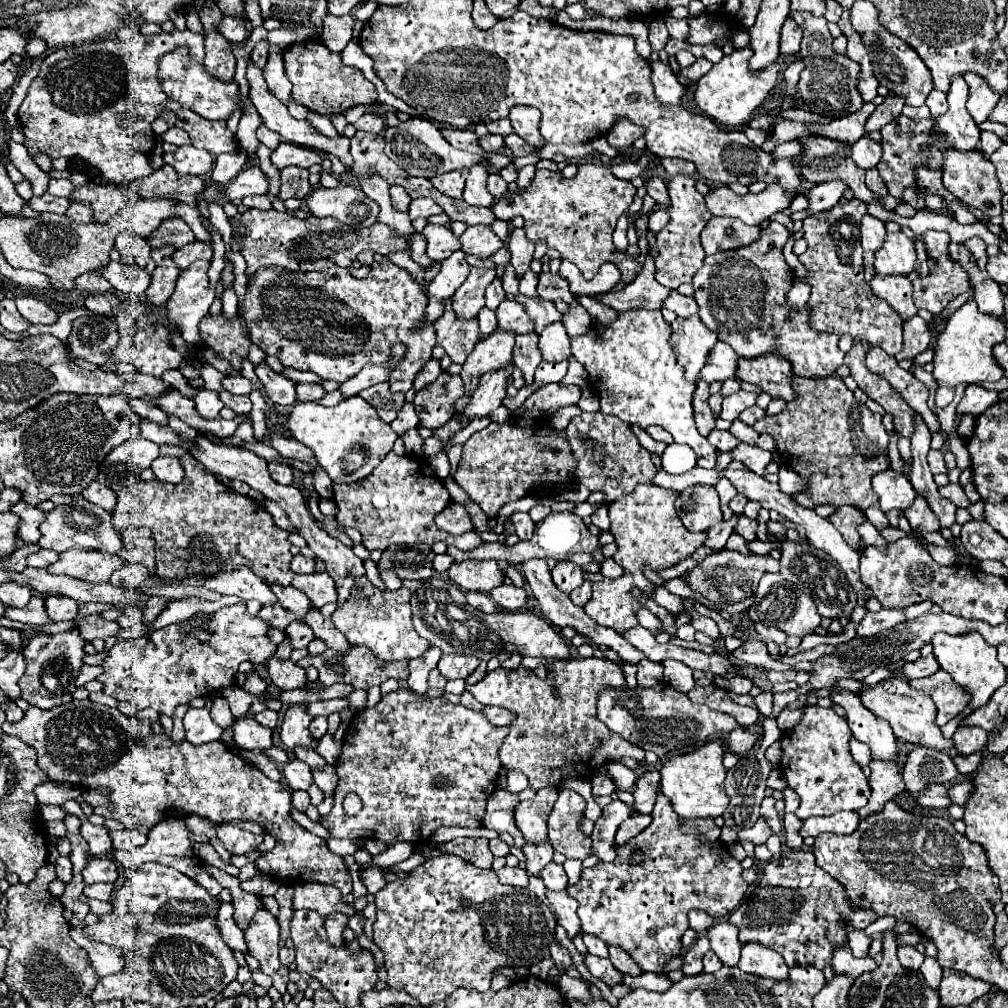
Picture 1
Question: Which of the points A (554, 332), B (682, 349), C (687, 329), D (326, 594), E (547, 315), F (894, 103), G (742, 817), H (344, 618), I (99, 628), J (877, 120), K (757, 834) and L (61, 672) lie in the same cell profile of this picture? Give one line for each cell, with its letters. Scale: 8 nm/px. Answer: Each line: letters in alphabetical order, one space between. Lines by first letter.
A
B C
D
E
F J
G
H
I
K
L

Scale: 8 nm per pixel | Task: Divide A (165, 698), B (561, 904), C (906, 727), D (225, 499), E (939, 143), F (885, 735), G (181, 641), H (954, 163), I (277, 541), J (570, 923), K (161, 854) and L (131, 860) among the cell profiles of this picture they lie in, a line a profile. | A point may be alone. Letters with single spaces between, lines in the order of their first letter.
A G
B J
C
D I
E
F
H
K L

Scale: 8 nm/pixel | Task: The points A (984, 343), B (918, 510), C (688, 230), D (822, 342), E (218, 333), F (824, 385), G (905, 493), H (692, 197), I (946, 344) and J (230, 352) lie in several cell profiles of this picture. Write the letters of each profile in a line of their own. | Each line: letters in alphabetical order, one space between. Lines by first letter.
A I
B
C H
D
E J
F
G

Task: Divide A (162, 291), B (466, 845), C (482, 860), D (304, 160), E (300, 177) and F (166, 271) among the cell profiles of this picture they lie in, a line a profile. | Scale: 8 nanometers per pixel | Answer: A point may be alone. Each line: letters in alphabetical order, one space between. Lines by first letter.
A F
B C
D
E

